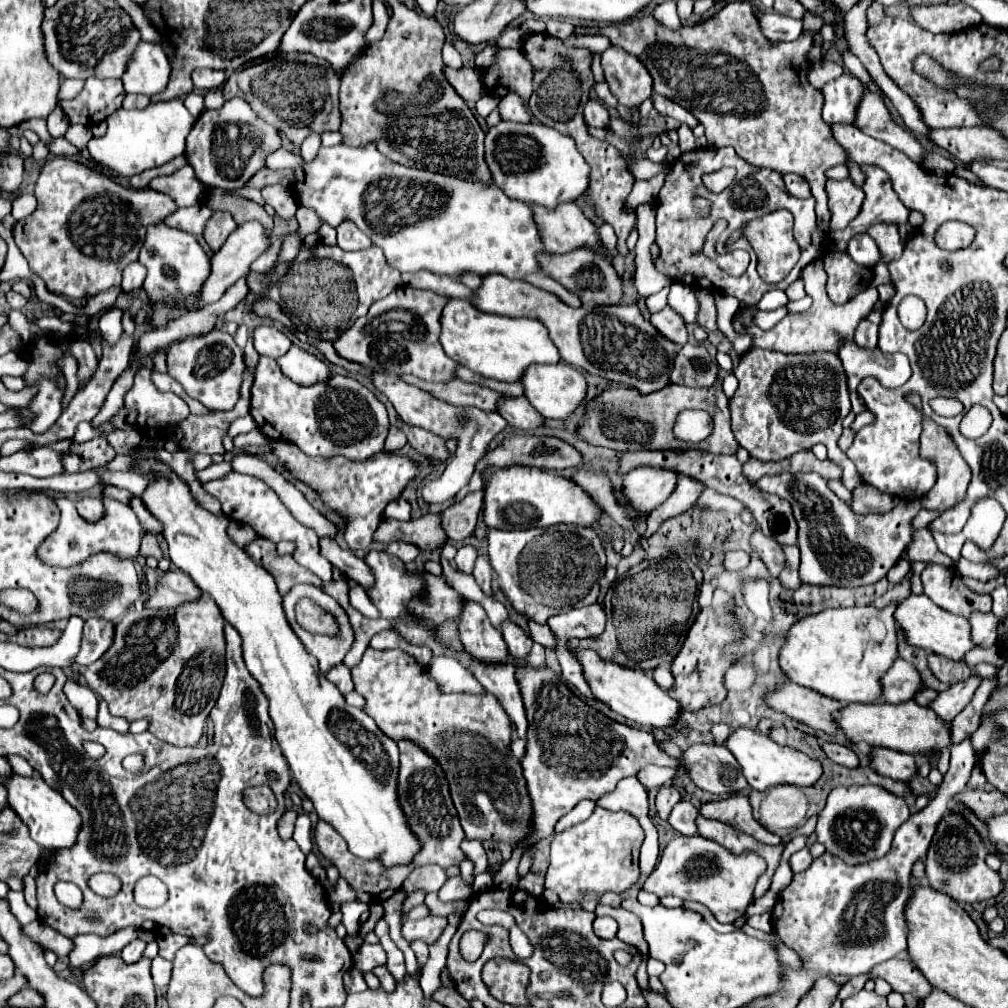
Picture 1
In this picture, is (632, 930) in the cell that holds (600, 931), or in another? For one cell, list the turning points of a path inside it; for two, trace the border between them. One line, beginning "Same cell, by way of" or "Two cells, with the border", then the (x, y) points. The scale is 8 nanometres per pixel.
Two cells, with the border (596, 916), (609, 916), (615, 919), (615, 921), (618, 923), (616, 936)

